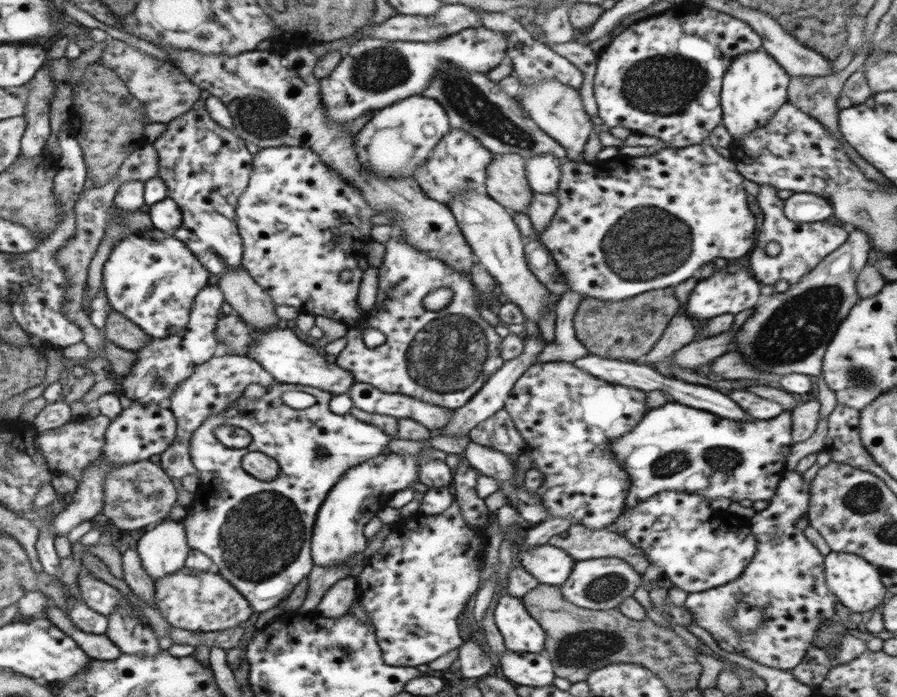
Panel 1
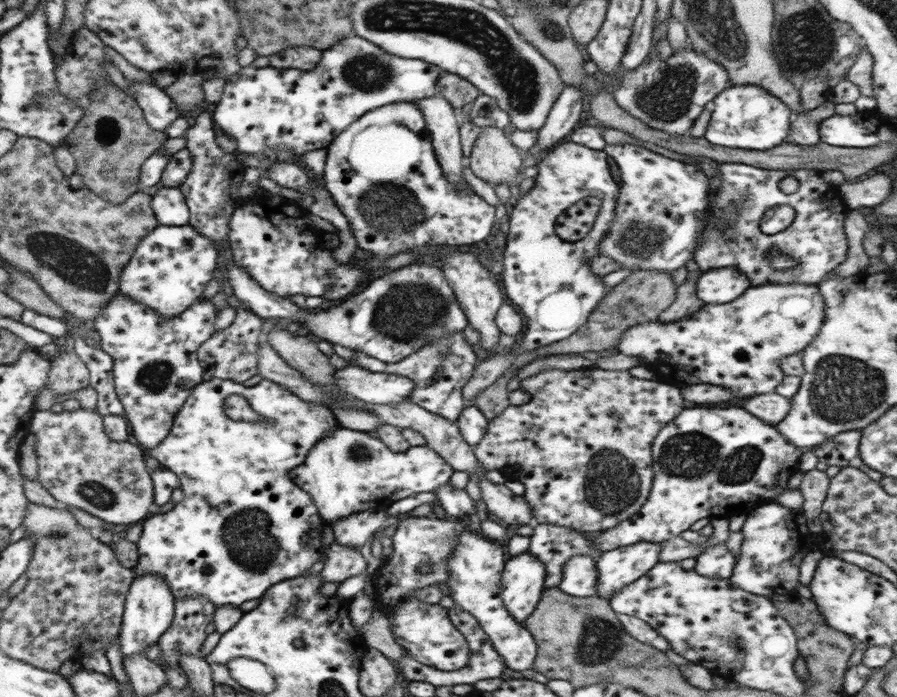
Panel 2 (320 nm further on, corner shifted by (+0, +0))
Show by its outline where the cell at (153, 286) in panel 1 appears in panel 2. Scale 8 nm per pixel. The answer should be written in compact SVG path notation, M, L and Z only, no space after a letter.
M158 225L149 233L131 261L123 270L119 281L119 293L124 298L140 302L152 308L160 318L176 318L182 315L195 301L200 300L210 280L217 278L216 260L219 254L212 240L198 234L193 226Z

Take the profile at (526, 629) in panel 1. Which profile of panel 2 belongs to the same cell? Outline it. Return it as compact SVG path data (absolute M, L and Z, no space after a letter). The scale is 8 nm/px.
M530 550L505 562L500 596L506 610L521 624L534 612L545 586L546 569Z

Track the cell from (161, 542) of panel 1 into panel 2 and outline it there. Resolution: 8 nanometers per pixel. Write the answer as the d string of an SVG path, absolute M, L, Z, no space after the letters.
M141 574L132 582L131 592L125 601L126 612L119 632L120 652L124 656L144 654L145 650L156 644L160 636L168 630L175 615L174 595L167 582L159 574Z

